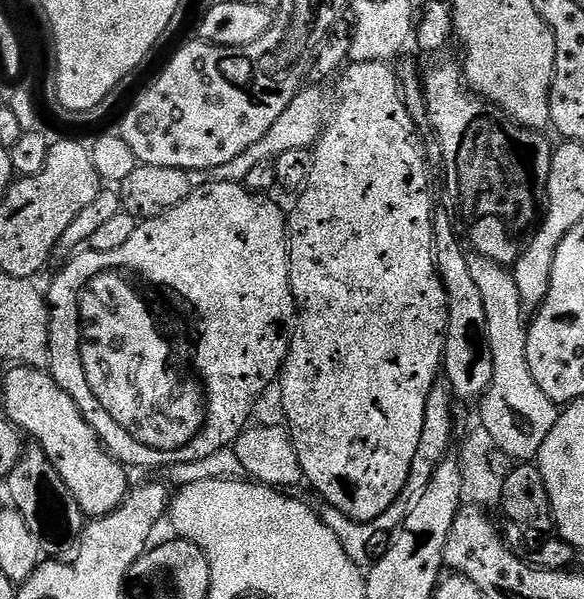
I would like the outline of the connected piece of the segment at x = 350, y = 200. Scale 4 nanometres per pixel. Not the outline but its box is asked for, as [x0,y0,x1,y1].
[279,62,449,524]

